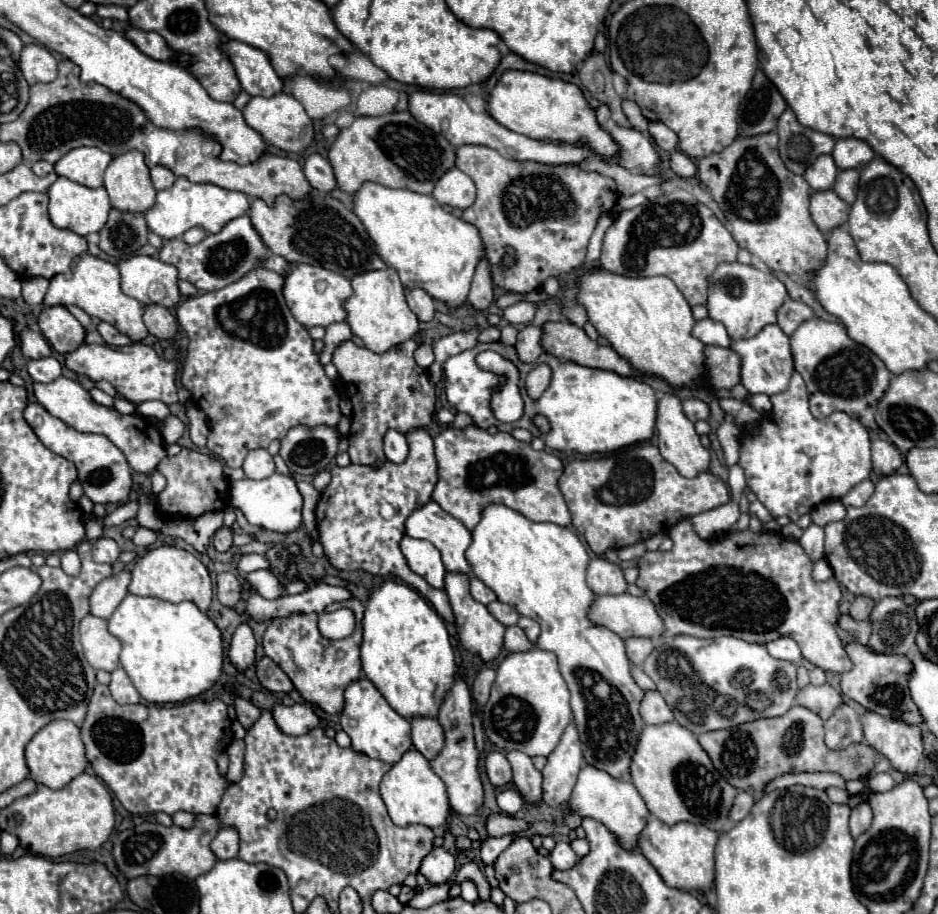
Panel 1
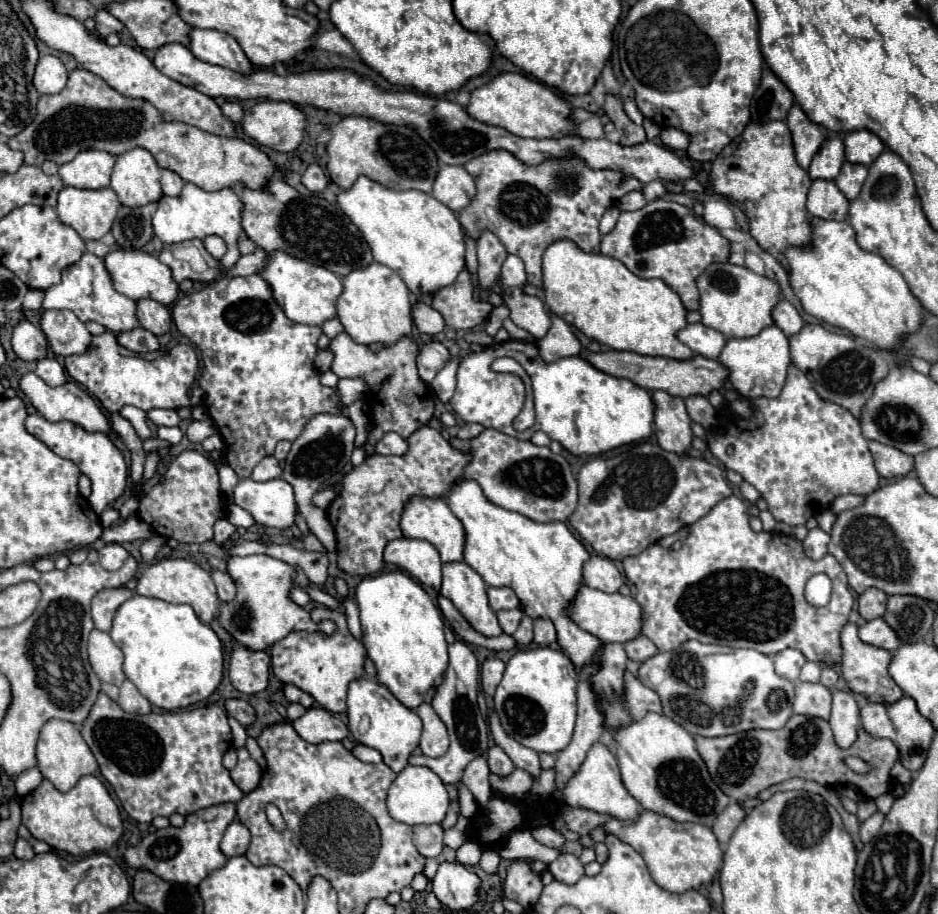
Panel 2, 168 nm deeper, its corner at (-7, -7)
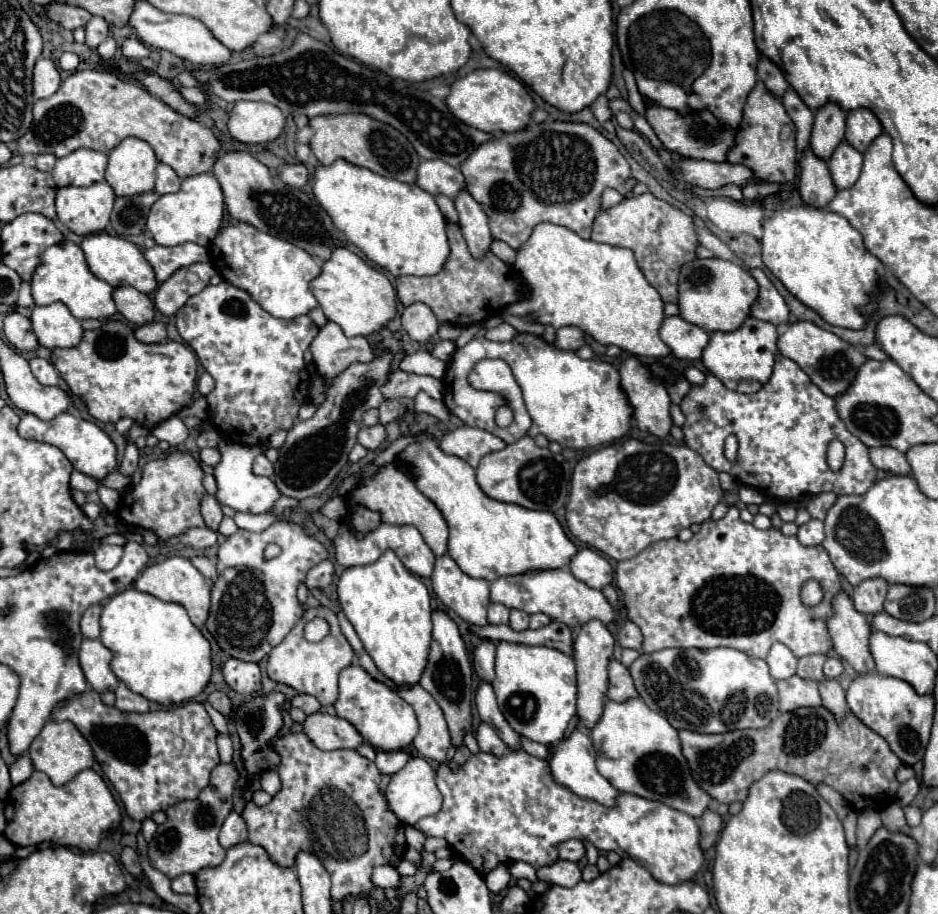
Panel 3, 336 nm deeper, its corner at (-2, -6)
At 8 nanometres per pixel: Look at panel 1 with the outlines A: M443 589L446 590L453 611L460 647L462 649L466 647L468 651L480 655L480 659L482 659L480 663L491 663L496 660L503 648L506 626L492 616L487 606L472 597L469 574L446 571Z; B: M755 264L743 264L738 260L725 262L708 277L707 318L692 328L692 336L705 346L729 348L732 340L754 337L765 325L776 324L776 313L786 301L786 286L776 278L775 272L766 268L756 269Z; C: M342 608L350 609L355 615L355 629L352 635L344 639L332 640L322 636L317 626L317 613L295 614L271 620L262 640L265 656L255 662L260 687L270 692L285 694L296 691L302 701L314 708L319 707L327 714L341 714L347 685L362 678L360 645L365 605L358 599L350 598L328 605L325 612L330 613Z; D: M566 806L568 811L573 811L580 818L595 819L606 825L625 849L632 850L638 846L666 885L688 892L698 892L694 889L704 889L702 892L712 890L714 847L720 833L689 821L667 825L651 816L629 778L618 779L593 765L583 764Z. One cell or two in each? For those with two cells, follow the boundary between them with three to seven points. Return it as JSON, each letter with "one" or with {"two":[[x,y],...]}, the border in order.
{"A":"one","B":{"two":[[707,318],[717,320],[732,339]]},"C":{"two":[[264,656],[270,658],[288,677],[294,690]]},"D":{"two":[[650,815],[637,837],[637,845]]}}

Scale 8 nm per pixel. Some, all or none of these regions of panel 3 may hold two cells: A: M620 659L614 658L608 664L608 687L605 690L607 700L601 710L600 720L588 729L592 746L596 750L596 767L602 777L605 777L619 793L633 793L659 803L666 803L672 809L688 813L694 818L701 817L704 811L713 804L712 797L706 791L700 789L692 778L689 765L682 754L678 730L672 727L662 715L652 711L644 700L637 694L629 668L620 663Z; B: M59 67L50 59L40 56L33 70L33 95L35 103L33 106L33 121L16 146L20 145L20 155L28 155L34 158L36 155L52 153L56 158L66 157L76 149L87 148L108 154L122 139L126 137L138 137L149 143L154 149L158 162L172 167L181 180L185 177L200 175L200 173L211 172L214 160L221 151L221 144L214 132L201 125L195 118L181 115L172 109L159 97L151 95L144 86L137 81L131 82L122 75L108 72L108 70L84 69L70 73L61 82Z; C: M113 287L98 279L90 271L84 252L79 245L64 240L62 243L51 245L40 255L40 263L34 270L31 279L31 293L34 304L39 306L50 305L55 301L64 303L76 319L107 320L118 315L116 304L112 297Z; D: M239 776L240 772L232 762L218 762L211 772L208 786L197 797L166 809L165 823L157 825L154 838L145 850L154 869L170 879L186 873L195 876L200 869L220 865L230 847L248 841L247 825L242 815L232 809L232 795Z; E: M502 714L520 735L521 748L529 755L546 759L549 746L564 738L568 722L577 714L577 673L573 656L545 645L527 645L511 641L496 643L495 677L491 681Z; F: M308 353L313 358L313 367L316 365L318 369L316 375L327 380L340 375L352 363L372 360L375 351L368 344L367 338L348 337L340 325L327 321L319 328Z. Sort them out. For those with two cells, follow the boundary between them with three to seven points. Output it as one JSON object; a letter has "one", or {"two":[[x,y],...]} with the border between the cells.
{"A":{"two":[[639,696],[626,698],[621,701],[607,699]]},"B":{"two":[[61,82],[52,94],[46,98],[35,100]]},"C":"one","D":{"two":[[231,808],[218,831],[218,841],[226,849]]},"E":{"two":[[521,736],[535,740],[548,746]]},"F":"one"}

